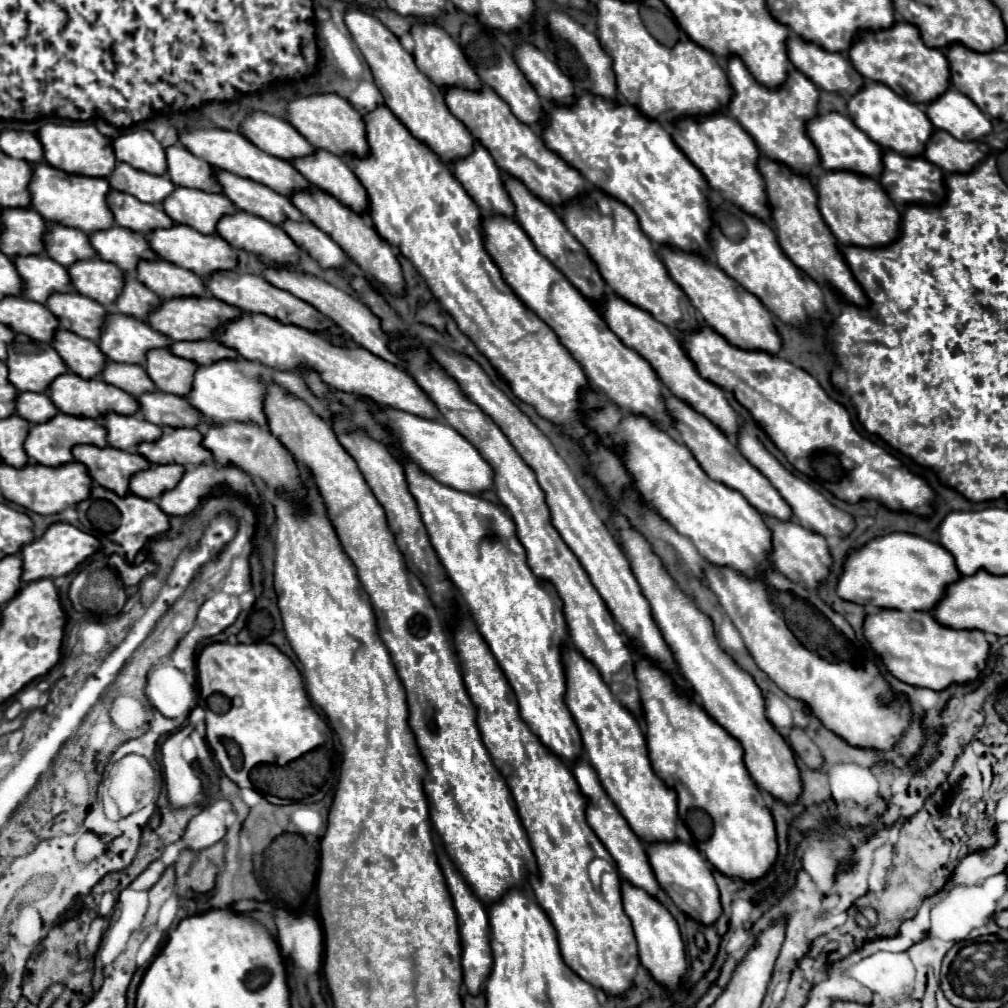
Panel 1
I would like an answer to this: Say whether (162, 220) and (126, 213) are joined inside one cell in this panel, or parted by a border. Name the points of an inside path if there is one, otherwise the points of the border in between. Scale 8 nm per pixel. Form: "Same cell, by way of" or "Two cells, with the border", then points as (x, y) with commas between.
Same cell, by way of (150, 220)

